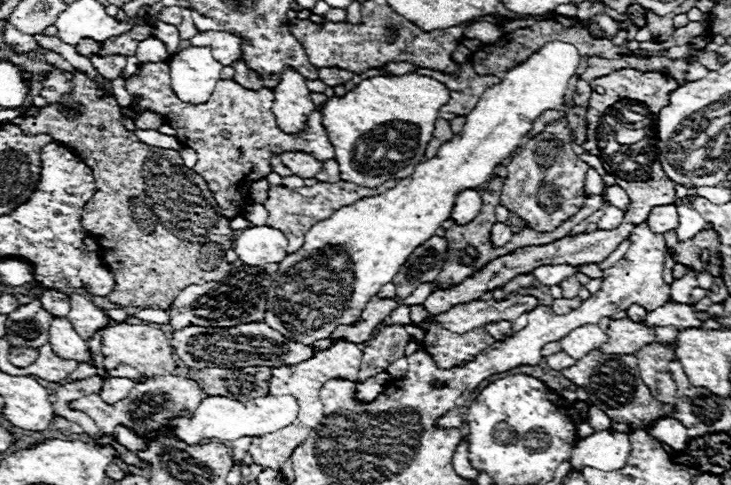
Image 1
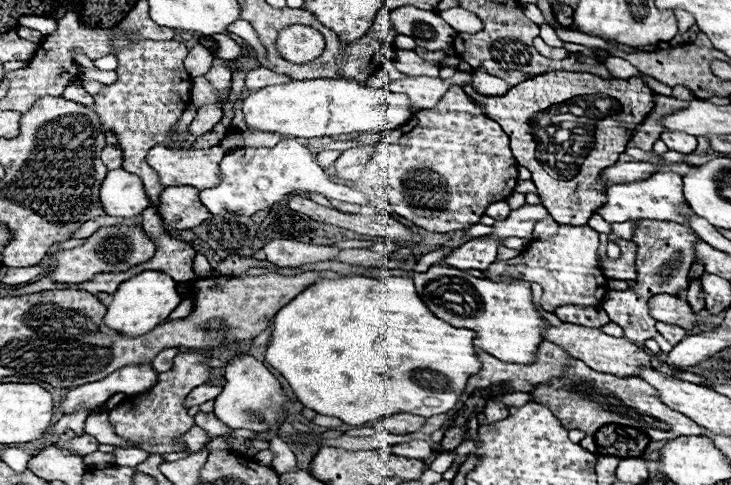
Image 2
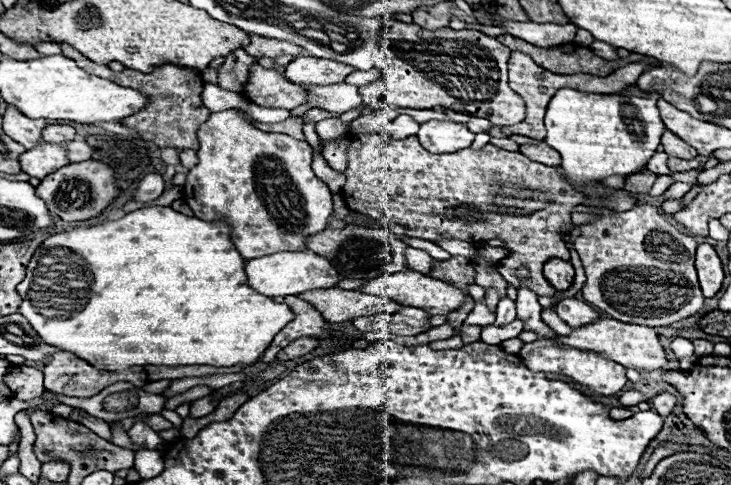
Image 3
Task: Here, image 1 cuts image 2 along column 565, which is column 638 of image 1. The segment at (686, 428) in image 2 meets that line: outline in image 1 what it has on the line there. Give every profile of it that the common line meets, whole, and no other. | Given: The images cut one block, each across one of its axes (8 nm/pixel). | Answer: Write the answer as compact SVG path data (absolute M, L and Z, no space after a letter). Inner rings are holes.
M592 350L584 358L576 360L574 366L560 370L564 378L572 380L576 386L584 388L600 410L604 410L612 422L628 422L634 428L648 424L650 420L658 418L662 410L662 402L654 400L648 386L638 378L636 358L634 356L618 356L618 354L602 354L600 350Z

